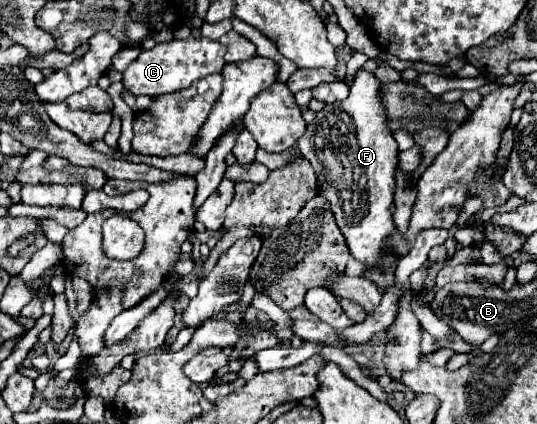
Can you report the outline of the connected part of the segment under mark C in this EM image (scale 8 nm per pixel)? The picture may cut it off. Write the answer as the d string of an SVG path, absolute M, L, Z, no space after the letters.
M188 36L186 40L170 40L164 44L156 44L150 50L142 50L142 54L126 68L122 84L128 88L134 96L146 94L146 96L160 96L168 92L176 92L182 88L188 88L192 82L222 72L224 68L224 54L226 48L220 42L214 42L210 38L194 38Z

